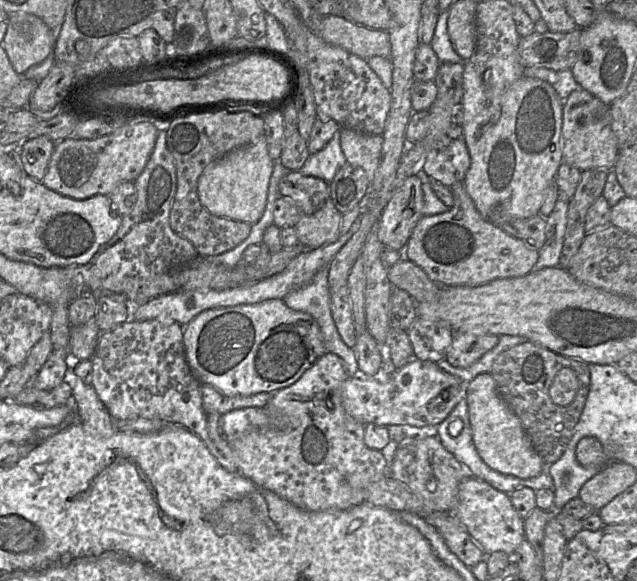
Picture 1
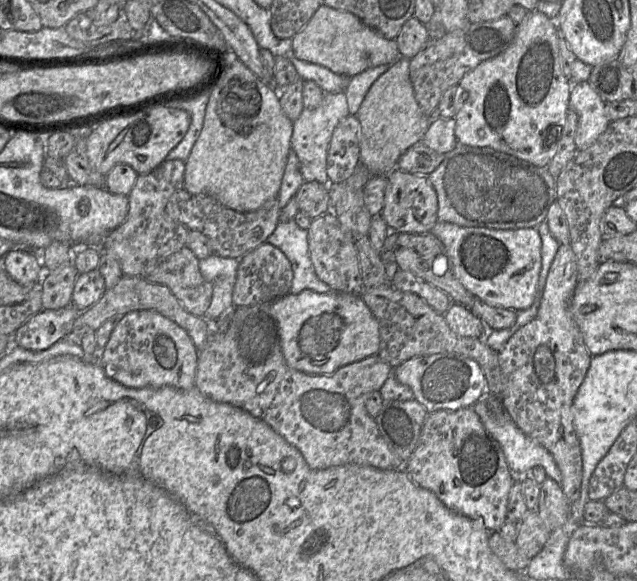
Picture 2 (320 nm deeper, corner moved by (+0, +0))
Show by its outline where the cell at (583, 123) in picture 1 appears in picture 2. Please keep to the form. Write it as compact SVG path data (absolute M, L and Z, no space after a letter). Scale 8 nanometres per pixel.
M589 81L572 85L569 110L578 115L575 133L577 150L583 150L594 143L610 123L605 114L605 102L594 91Z

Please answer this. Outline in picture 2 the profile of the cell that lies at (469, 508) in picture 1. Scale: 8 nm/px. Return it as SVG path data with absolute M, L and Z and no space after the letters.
M473 406L455 411L428 412L415 450L406 462L406 472L420 487L433 492L450 510L480 520L490 532L496 532L506 521L508 497L515 480L500 443L487 431Z

